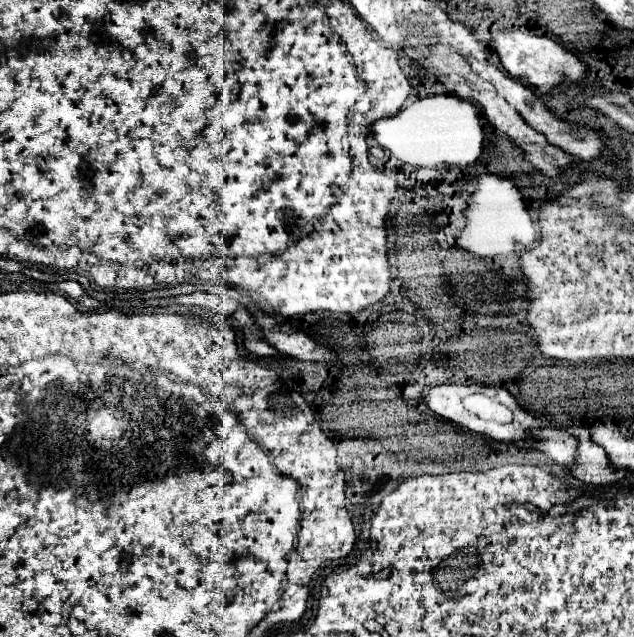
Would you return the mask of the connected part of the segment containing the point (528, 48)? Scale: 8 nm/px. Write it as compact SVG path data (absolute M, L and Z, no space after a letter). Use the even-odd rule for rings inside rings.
M495 32L491 36L491 44L495 46L503 68L517 80L533 84L543 92L551 92L555 84L567 80L579 80L585 74L585 66L567 50L551 42L549 38L535 36L529 32Z

